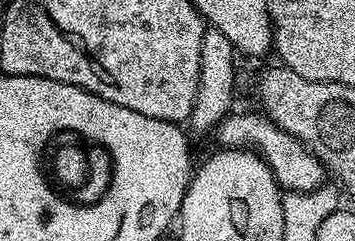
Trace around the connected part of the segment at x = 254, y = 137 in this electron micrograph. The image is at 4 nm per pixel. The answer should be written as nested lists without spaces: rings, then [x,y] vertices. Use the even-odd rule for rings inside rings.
[[[233,112],[224,118],[218,126],[220,145],[224,147],[243,147],[255,151],[263,157],[276,177],[276,184],[284,191],[304,191],[315,188],[320,179],[316,176],[322,173],[322,166],[314,154],[308,151],[303,143],[294,135],[279,129],[267,116],[256,113]]]

